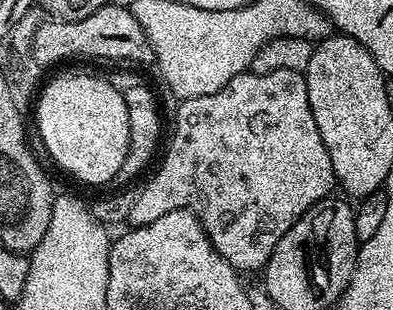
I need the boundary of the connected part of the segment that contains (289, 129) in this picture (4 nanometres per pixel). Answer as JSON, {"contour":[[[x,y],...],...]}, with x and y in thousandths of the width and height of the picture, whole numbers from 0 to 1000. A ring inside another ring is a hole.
{"contour":[[[641,226],[608,239],[567,277],[567,290],[547,290],[547,303],[517,303],[517,316],[486,316],[483,323],[458,326],[448,339],[450,390],[440,400],[440,442],[430,452],[430,481],[407,506],[410,532],[399,542],[399,558],[372,587],[356,597],[344,665],[333,665],[333,690],[326,719],[336,732],[374,729],[384,716],[397,716],[402,703],[415,703],[415,690],[435,690],[435,677],[476,677],[506,703],[537,794],[578,832],[578,845],[601,865],[606,881],[623,877],[662,881],[672,868],[677,845],[690,832],[710,768],[802,665],[802,652],[830,642],[840,629],[837,616],[850,616],[852,584],[847,577],[847,539],[842,510],[832,497],[832,471],[822,471],[822,445],[812,432],[812,406],[802,406],[802,368],[791,368],[791,329],[781,316],[781,265],[776,261],[774,229],[753,232],[751,226],[690,226],[679,239],[649,239]]]}

